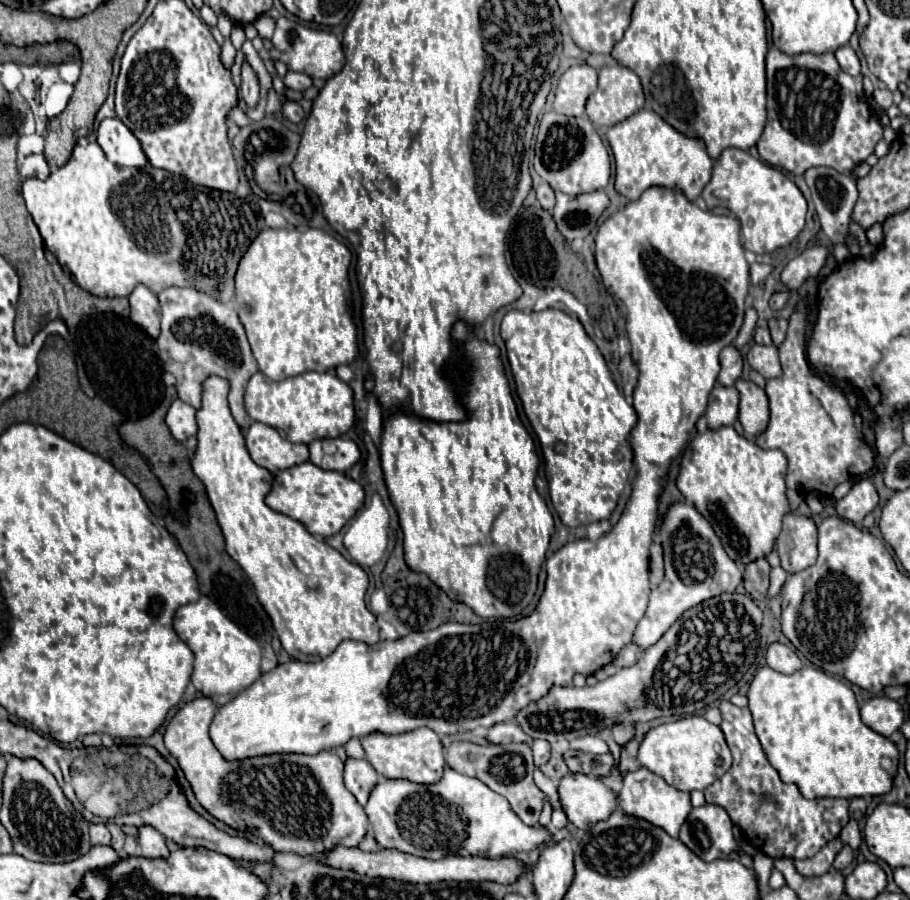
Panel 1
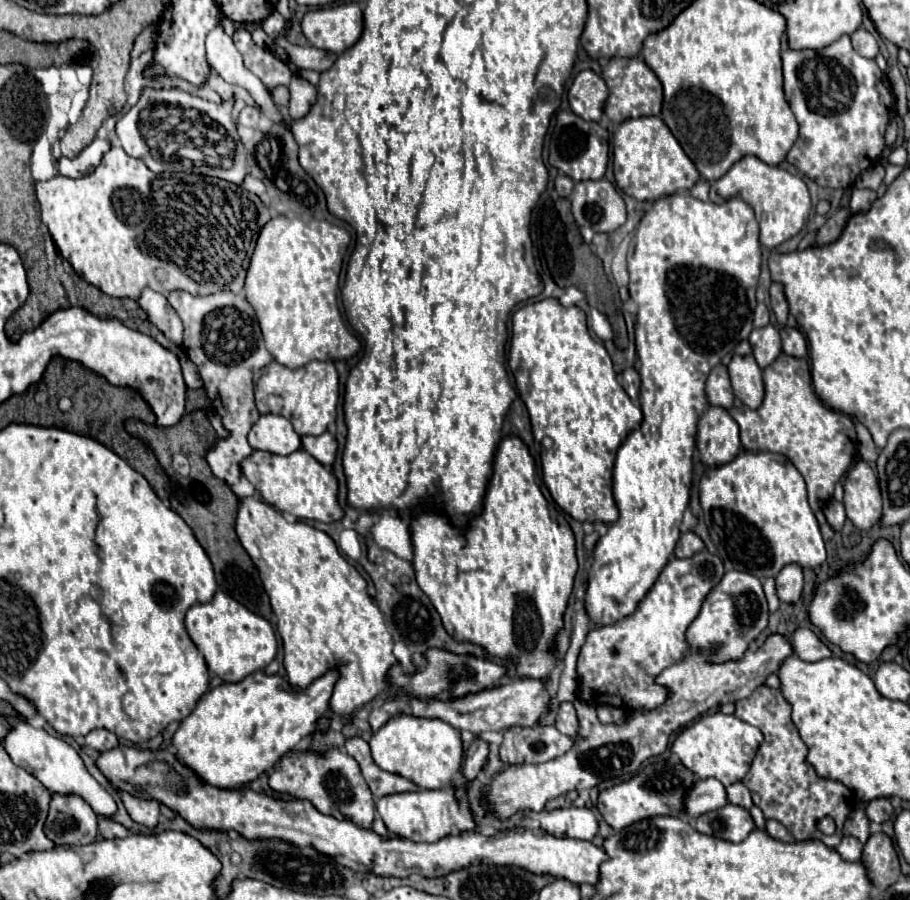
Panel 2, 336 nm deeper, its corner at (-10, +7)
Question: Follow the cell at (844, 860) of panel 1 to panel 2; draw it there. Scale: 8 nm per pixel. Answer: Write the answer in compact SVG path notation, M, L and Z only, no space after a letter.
M843 837L843 841L837 845L837 853L845 859L845 861L859 861L863 851L863 845L859 843L859 839L855 837Z

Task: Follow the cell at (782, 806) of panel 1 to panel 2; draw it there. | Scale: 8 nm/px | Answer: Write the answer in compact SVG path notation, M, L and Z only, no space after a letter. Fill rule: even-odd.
M765 685L757 687L749 697L735 703L735 715L741 721L759 727L765 737L757 749L749 773L743 777L743 785L751 791L753 803L763 811L763 817L783 823L797 841L817 839L829 849L835 849L835 845L841 841L841 827L855 807L855 797L843 783L817 777L815 769L805 761L807 745L801 741L791 721L791 707L783 699L781 691ZM821 817L833 817L837 825L835 835L827 837L815 829L815 821Z

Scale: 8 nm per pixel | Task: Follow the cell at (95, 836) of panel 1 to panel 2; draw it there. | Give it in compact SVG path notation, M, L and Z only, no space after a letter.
M101 819L99 821L99 835L103 839L117 839L117 837L127 837L129 831L121 823L117 823L113 819Z

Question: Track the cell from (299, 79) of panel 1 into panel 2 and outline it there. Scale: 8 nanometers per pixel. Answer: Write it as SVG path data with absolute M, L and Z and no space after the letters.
M277 39L275 43L279 43L281 47L285 47L287 55L289 55L289 61L293 65L297 65L299 69L313 69L317 73L323 73L337 59L333 53L317 49L317 47L309 47L309 45L307 47L299 47L299 45L293 45L293 43L285 41L285 39Z

